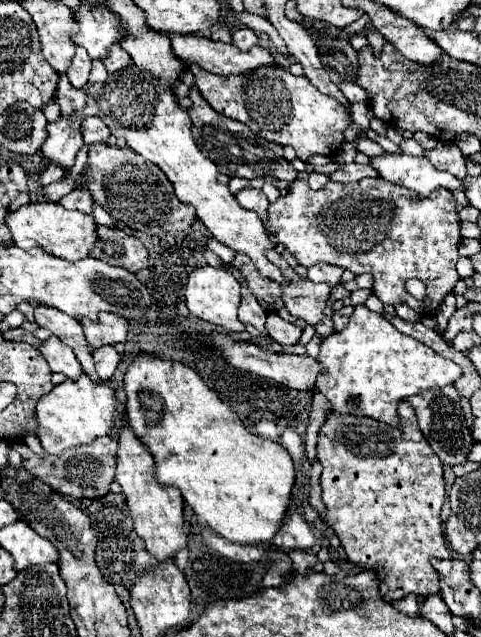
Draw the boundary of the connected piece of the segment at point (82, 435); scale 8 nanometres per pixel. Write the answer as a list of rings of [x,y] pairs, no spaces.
[[[81,375],[77,381],[67,379],[37,401],[37,421],[39,421],[37,437],[43,449],[51,455],[59,455],[65,449],[91,445],[97,437],[109,435],[113,431],[115,409],[117,397],[109,385],[95,383],[87,375]]]

